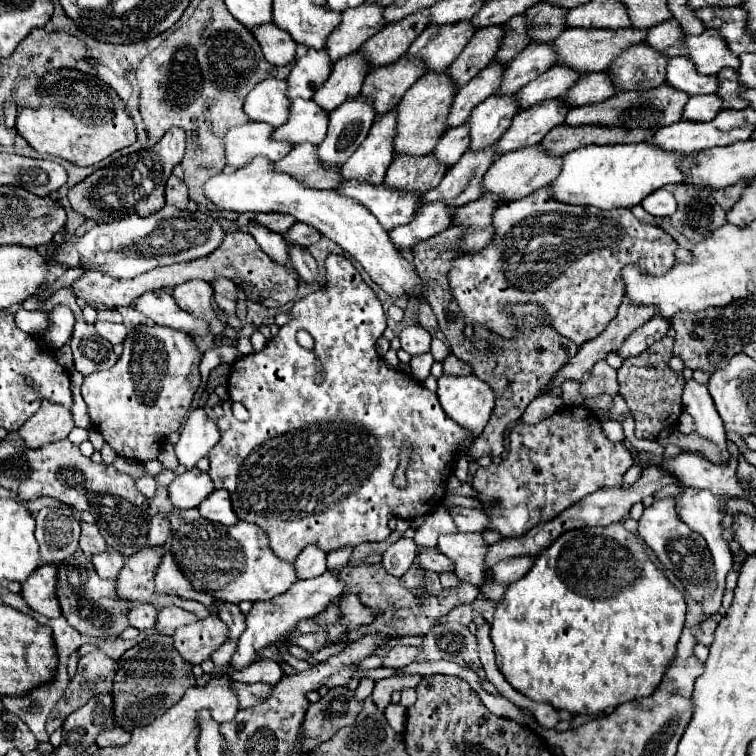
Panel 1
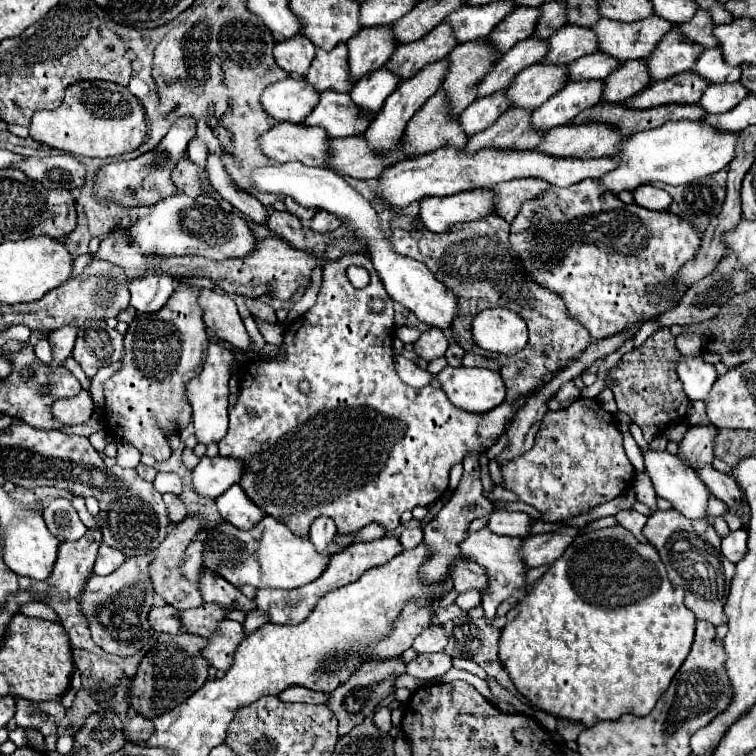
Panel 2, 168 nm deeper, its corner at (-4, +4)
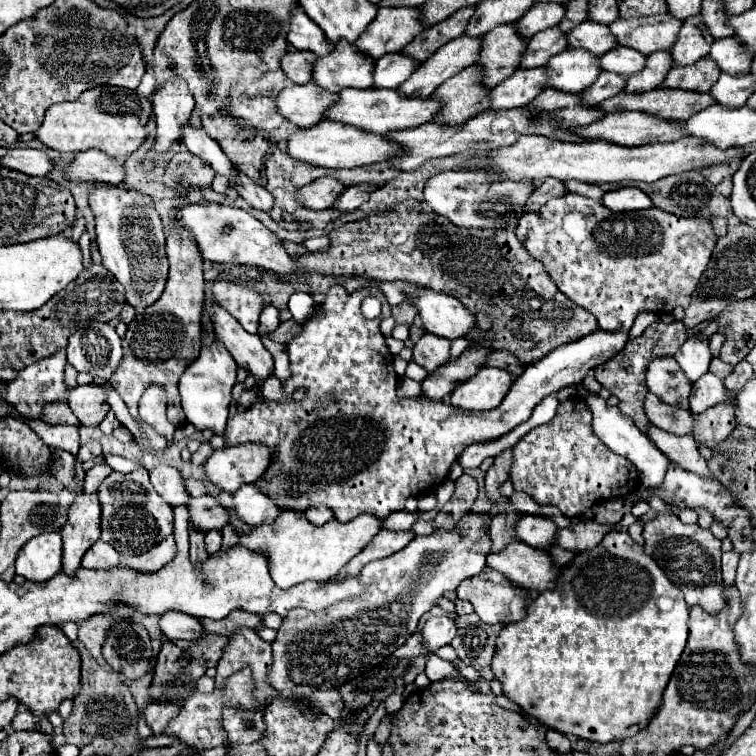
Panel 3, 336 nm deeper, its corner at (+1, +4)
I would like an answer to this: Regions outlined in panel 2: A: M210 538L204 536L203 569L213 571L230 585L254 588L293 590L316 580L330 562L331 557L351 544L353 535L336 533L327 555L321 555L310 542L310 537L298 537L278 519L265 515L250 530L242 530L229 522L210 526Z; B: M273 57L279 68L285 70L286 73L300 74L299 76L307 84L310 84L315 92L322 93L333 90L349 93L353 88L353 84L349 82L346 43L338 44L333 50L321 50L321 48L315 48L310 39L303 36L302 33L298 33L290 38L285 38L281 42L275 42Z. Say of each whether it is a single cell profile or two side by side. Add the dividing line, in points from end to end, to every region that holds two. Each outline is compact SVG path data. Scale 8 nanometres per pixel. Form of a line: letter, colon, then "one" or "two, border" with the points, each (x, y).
A: one
B: two, border (317, 48), (309, 63), (303, 77)

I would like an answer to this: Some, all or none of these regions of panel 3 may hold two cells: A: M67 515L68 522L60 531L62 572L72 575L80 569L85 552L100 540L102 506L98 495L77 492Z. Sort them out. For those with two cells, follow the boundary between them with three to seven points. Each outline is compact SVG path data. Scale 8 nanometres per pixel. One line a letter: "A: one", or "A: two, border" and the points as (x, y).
A: one

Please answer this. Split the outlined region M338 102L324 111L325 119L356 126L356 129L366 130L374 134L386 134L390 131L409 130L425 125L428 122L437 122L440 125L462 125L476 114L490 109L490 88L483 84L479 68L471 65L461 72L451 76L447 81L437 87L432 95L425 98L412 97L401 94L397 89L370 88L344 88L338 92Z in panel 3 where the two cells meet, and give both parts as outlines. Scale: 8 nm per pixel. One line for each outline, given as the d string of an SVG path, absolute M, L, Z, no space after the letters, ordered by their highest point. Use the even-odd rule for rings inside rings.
M475 65L451 76L432 95L440 104L439 112L434 115L434 122L440 125L462 125L490 109L490 88L483 84Z
M344 88L338 92L338 102L324 111L325 119L356 126L374 134L386 134L390 131L409 130L434 121L440 104L433 95L425 98L401 94L397 89Z

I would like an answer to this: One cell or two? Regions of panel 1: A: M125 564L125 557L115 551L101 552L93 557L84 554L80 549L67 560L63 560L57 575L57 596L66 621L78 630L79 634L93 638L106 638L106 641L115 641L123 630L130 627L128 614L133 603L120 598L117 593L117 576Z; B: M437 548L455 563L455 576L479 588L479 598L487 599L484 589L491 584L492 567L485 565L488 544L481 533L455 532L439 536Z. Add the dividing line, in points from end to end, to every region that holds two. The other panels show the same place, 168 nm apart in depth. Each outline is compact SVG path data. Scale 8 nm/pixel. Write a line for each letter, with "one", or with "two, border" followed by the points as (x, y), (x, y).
A: two, border (91, 557), (92, 565), (101, 577), (116, 579)
B: one

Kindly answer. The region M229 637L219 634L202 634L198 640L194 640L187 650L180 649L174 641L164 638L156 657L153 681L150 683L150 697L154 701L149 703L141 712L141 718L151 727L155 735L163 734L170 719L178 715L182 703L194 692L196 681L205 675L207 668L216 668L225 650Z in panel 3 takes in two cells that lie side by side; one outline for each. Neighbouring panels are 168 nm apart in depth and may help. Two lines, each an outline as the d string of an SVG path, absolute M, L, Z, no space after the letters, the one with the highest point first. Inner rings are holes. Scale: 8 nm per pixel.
M202 634L187 650L180 649L174 641L164 638L156 657L153 681L150 683L150 697L157 702L183 701L194 692L196 681L205 675L207 668L216 668L225 650L229 637L219 634Z
M152 701L141 712L141 718L151 727L155 735L163 734L170 719L178 715L183 701L157 702Z

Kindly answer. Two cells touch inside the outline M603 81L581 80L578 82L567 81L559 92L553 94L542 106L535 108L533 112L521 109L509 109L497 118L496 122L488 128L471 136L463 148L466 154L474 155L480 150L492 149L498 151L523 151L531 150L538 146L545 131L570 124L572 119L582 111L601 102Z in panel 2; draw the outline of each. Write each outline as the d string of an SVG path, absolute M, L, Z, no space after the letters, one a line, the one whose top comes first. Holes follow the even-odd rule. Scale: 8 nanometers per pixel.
M602 80L567 81L559 92L531 112L531 128L545 133L557 126L570 124L582 111L601 102L602 89Z
M509 109L488 128L471 136L463 148L466 154L474 155L480 150L498 151L531 150L541 142L543 132L535 132L530 125L531 112Z

